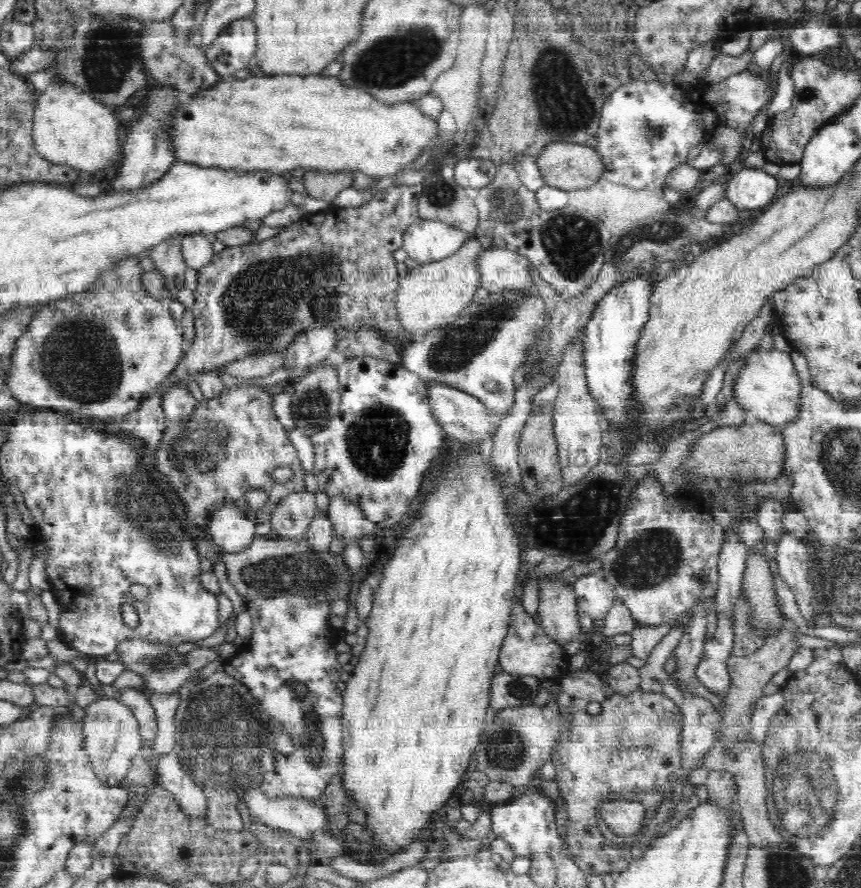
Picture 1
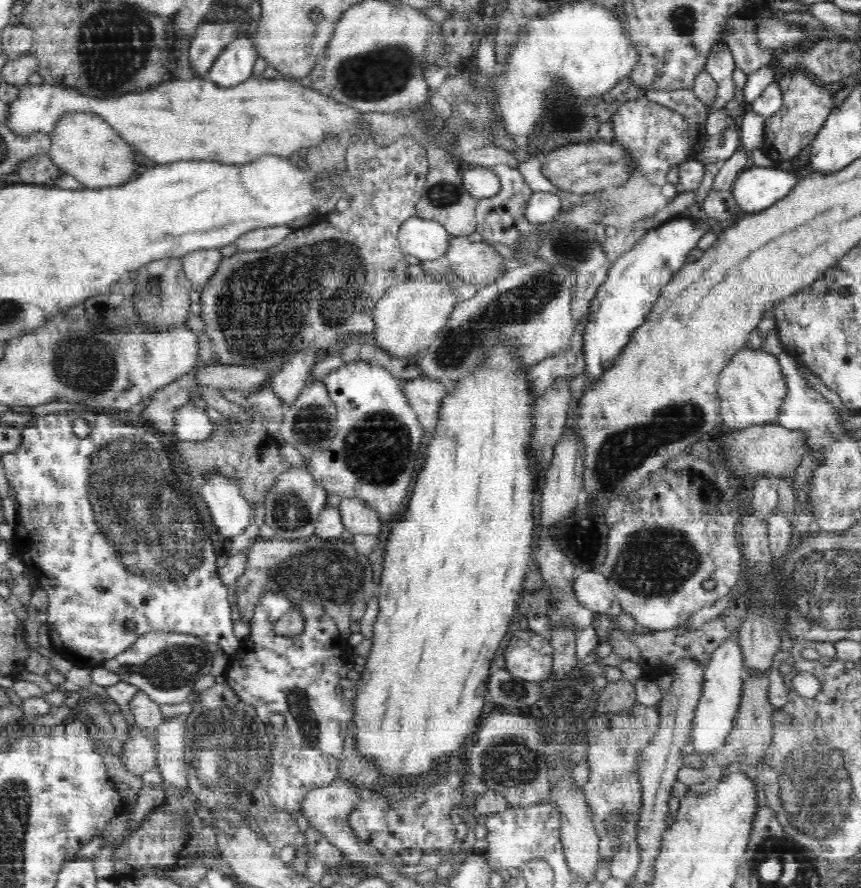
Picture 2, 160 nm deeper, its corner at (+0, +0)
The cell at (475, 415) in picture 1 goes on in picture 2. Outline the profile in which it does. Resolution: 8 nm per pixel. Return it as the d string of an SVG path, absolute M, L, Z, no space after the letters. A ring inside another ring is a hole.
M423 376L405 382L404 393L414 407L424 431L434 434L436 424L440 422L439 408L447 393L446 383Z

